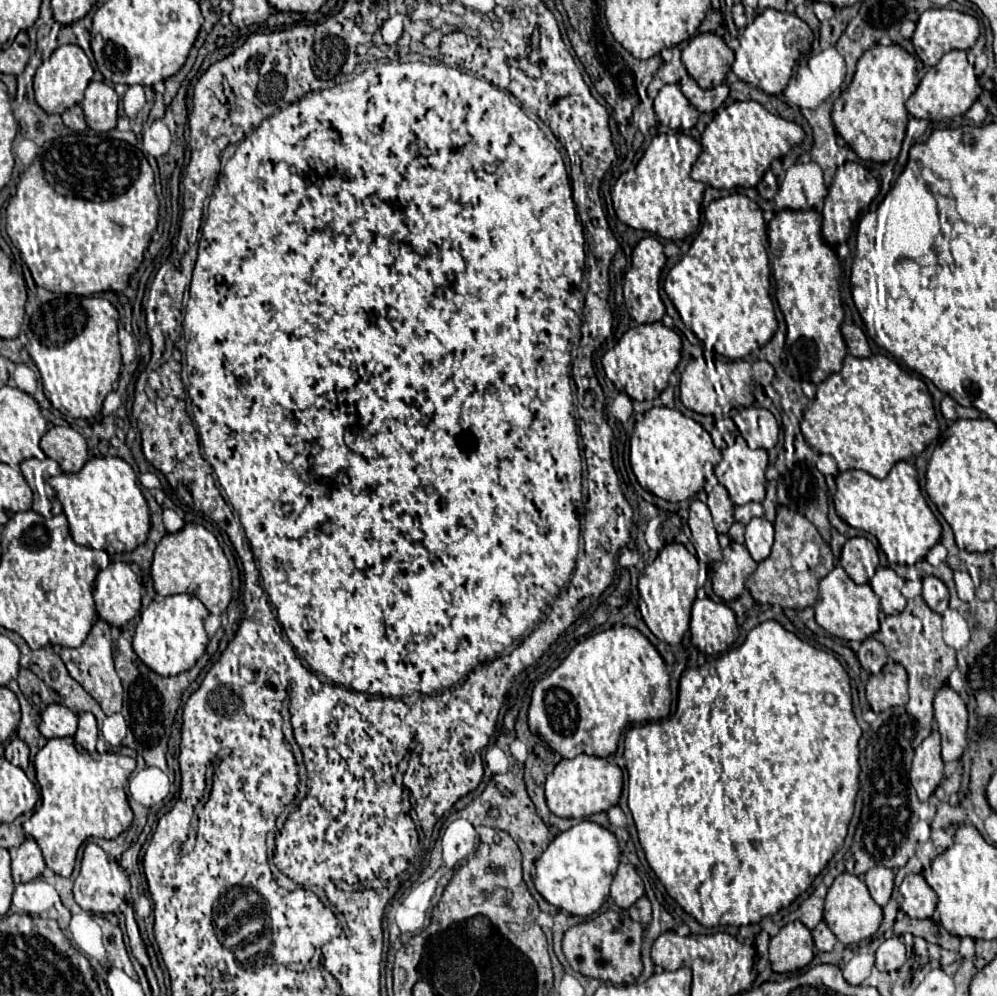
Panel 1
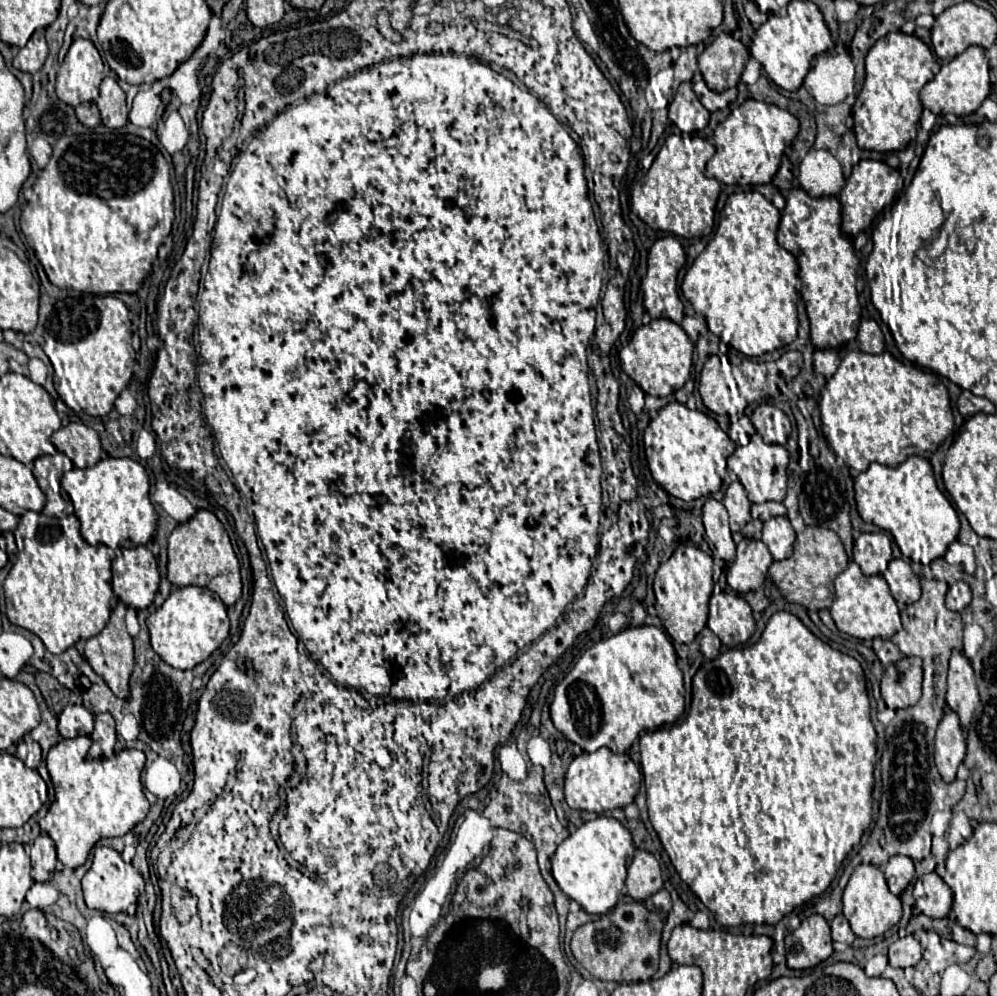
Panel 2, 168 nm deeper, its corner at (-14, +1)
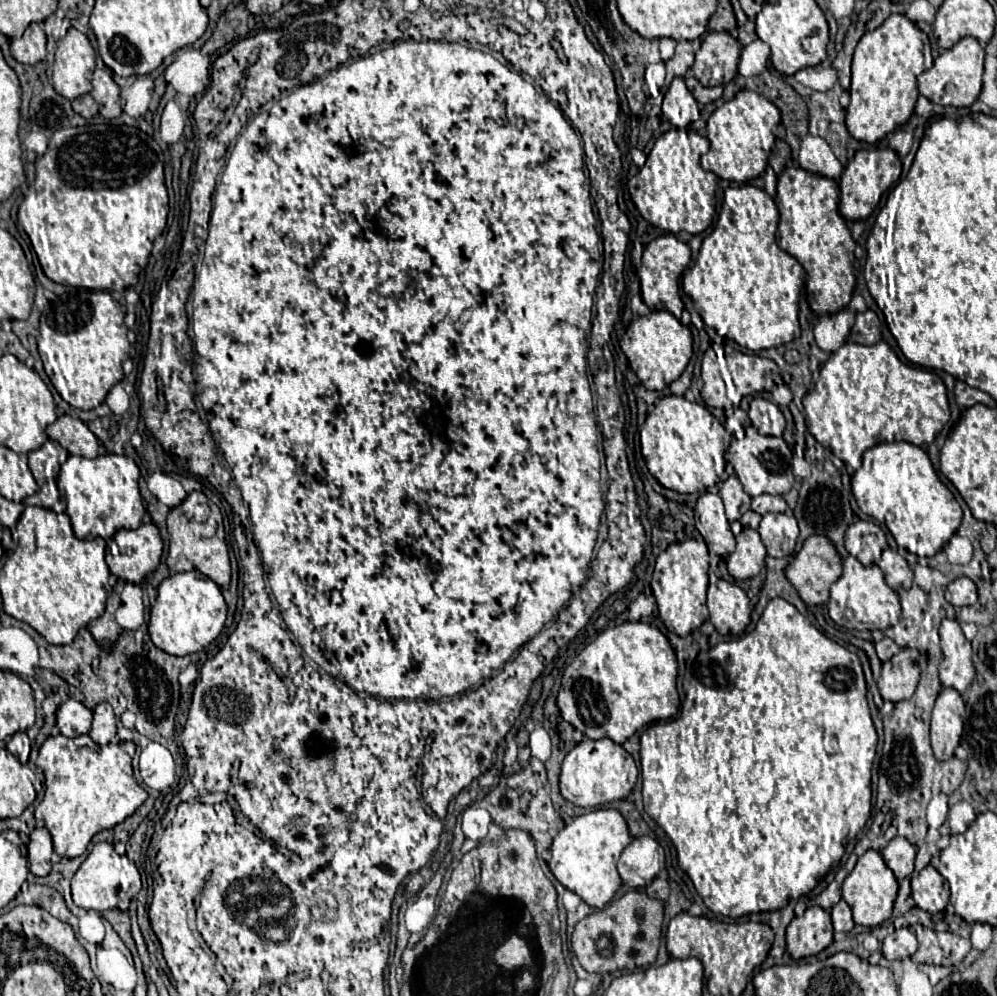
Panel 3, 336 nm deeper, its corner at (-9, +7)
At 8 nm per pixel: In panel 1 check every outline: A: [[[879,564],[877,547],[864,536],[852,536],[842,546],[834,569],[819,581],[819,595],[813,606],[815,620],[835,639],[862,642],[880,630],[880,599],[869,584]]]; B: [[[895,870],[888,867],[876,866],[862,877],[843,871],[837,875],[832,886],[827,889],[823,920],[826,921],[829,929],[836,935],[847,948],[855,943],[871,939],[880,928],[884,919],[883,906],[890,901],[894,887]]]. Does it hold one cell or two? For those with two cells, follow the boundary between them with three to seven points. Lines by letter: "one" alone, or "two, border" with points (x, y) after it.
A: two, border (837, 562), (853, 580), (859, 583), (868, 583)
B: two, border (862, 877), (869, 894), (882, 906)

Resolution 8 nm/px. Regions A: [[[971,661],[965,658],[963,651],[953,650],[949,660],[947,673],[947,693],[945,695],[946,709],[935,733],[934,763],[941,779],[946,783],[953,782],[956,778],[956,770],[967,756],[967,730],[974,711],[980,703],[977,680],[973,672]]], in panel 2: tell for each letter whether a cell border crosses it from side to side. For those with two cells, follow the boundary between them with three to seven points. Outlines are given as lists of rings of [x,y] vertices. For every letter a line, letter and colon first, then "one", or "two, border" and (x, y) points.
A: two, border (946, 708), (948, 707), (958, 717), (960, 728), (965, 733)

